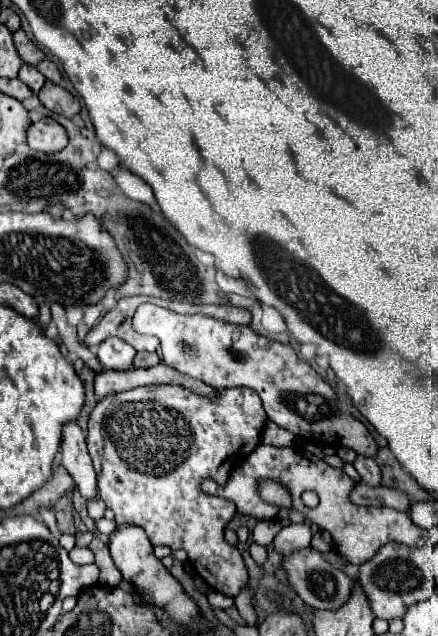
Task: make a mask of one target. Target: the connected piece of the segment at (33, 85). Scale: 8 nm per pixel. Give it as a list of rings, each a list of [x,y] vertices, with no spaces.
[[[23,64],[19,70],[19,80],[23,80],[35,94],[41,90],[41,86],[45,84],[45,76],[31,64]]]

